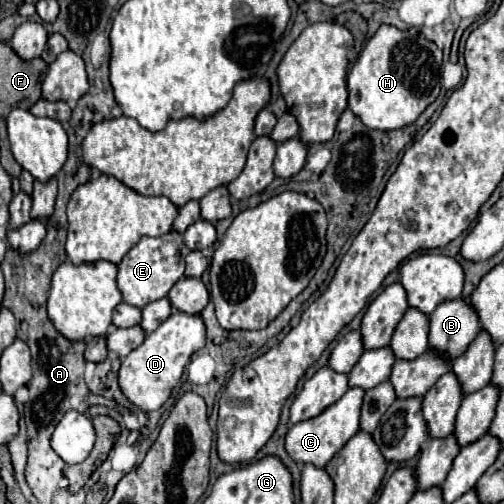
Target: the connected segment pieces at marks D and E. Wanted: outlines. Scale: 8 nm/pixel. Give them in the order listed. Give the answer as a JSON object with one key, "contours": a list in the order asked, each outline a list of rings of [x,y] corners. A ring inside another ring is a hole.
{"contours":[[[[173,312],[155,332],[145,336],[145,342],[139,348],[135,348],[123,360],[119,372],[121,392],[143,412],[159,410],[167,402],[171,388],[179,382],[191,354],[201,350],[203,346],[205,346],[205,326],[201,316]]],[[[175,230],[167,232],[165,236],[151,238],[145,236],[141,238],[121,260],[119,264],[119,274],[117,274],[117,284],[123,294],[123,300],[131,306],[143,308],[149,302],[155,302],[159,298],[165,298],[167,292],[173,288],[183,278],[185,272],[185,256],[191,250],[185,246],[183,236]]]]}

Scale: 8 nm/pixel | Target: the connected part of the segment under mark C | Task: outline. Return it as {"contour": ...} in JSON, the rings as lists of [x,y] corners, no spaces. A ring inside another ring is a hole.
{"contour":[[[349,388],[343,398],[331,404],[319,416],[293,424],[285,436],[287,454],[299,464],[313,464],[317,468],[325,468],[325,464],[347,444],[347,440],[359,432],[359,410],[363,394],[365,394],[363,388]]]}

